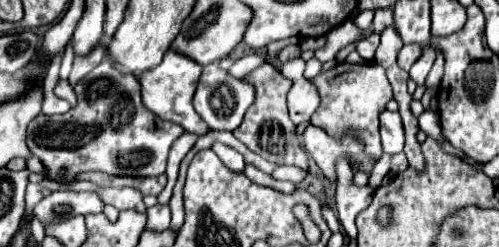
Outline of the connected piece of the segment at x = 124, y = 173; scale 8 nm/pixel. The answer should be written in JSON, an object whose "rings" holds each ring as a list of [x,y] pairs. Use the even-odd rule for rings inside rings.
{"rings":[[[103,59],[91,73],[87,73],[77,85],[75,85],[75,95],[77,95],[77,105],[73,109],[69,109],[67,113],[63,115],[37,115],[29,127],[27,127],[27,147],[29,151],[43,163],[47,175],[45,179],[51,179],[51,181],[59,181],[59,183],[71,183],[75,181],[81,173],[85,171],[101,171],[101,173],[107,173],[107,175],[119,175],[119,177],[153,177],[153,175],[161,175],[165,173],[165,163],[167,163],[167,153],[171,149],[171,143],[183,133],[183,127],[179,125],[173,125],[173,123],[163,123],[159,121],[155,115],[151,115],[151,111],[147,111],[141,103],[141,97],[139,97],[139,81],[133,77],[133,75],[123,75],[119,73],[113,63],[109,59]]]}

